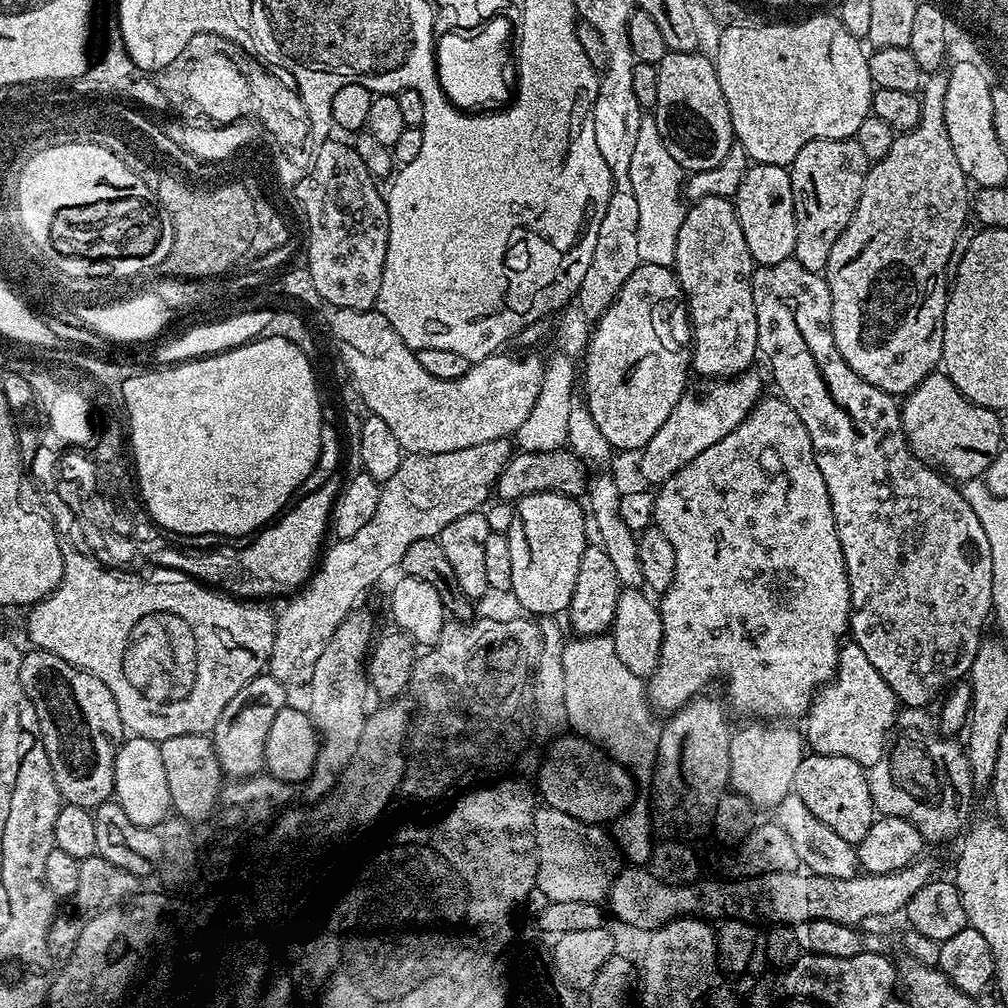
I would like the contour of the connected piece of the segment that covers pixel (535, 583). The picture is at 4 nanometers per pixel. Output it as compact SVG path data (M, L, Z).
M535 492L515 501L514 519L507 532L510 542L510 592L528 611L525 613L539 618L567 611L577 581L578 565L588 545L586 526L586 512L581 501L560 492Z

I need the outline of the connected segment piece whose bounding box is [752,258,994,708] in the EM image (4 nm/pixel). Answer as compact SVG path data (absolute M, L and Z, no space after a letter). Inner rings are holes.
M793 258L793 259L790 259L790 260L783 260L783 261L782 261L782 262L778 262L778 263L777 263L777 264L765 264L765 265L763 265L763 266L760 266L760 267L757 267L757 268L756 268L756 269L755 269L755 271L753 271L753 273L752 273L752 293L753 293L753 294L754 294L754 310L755 310L755 311L756 311L756 317L757 317L757 318L758 318L758 342L757 342L757 343L756 343L756 347L757 347L757 349L758 349L758 352L759 352L759 355L760 355L760 356L761 356L761 357L763 357L763 356L765 356L765 358L766 358L766 359L768 359L768 364L769 364L769 366L770 366L770 367L772 367L772 372L773 372L773 374L774 374L774 375L776 375L776 376L777 376L777 378L778 378L778 379L780 379L780 380L781 380L781 382L782 382L782 383L784 383L784 385L782 385L782 386L781 386L781 388L780 388L780 389L778 389L778 392L779 392L779 395L780 395L780 396L781 396L781 397L784 397L784 398L786 398L786 399L787 399L787 401L788 401L788 403L789 403L789 404L791 404L791 406L792 406L792 409L793 409L793 410L795 410L795 412L796 412L796 413L797 413L797 414L798 414L798 418L802 418L802 422L803 422L803 423L804 423L804 425L806 425L806 427L807 427L807 428L809 428L809 429L810 429L810 431L811 431L811 434L812 434L812 449L814 449L814 451L815 451L815 452L816 452L816 461L817 461L817 462L818 462L818 470L822 470L822 482L826 482L826 490L827 490L827 491L828 491L828 493L829 493L829 494L830 494L830 506L831 506L831 507L832 507L832 509L833 509L833 510L834 510L834 518L835 518L835 519L836 519L836 525L837 525L837 526L838 526L838 542L842 542L842 552L843 552L843 554L844 554L844 561L845 561L845 562L846 562L846 568L847 568L847 570L848 570L848 581L849 581L849 582L850 582L850 598L851 598L851 599L852 599L852 612L851 612L851 614L850 614L850 615L848 615L848 627L849 627L849 629L850 629L850 636L851 636L851 639L852 639L852 640L853 640L853 641L854 641L854 643L855 643L855 644L857 644L857 645L858 645L858 646L862 646L862 651L864 651L864 653L865 653L865 654L866 654L866 658L870 658L870 664L871 664L871 665L872 665L872 666L874 666L874 670L878 670L878 674L882 674L882 678L886 678L886 684L887 684L887 685L888 685L888 686L890 686L890 690L894 690L894 694L895 694L895 695L896 695L896 698L897 698L897 701L899 701L899 703L900 703L900 704L901 704L901 705L904 705L904 706L907 706L907 707L910 707L910 708L922 708L922 707L925 707L925 706L928 706L928 705L931 705L931 703L930 703L930 702L931 702L931 700L932 700L932 699L934 699L934 698L935 698L935 696L936 696L936 695L938 695L938 696L937 696L937 697L939 697L939 696L940 696L940 695L941 695L941 693L943 693L943 692L944 692L944 691L945 691L945 689L947 689L947 688L948 688L948 687L949 687L949 686L952 686L952 685L955 685L955 684L956 684L956 683L957 683L957 682L960 682L960 681L963 681L963 680L964 680L964 679L965 679L965 677L967 677L967 676L968 676L968 675L969 675L969 673L971 673L971 671L972 671L972 663L973 663L973 662L974 662L974 658L975 658L975 657L976 657L976 655L977 655L977 654L978 654L978 650L979 650L979 649L980 649L980 647L982 647L982 641L983 641L983 640L980 640L980 639L982 639L982 638L983 638L983 636L984 636L984 623L986 623L986 622L987 622L987 620L990 620L990 617L991 617L991 616L992 616L992 615L993 615L993 612L994 612L994 609L993 609L993 607L992 607L992 583L993 583L993 582L994 582L994 570L993 570L993 569L992 569L992 555L991 555L991 554L990 554L990 543L989 543L989 539L988 539L988 538L986 538L986 533L985 533L985 531L984 531L984 529L983 529L983 528L982 528L982 520L983 520L983 517L981 517L981 516L978 516L978 515L976 515L976 513L975 513L975 512L974 512L974 510L973 510L973 509L972 509L972 507L971 507L971 506L970 506L970 502L966 502L966 498L965 498L965 497L964 497L964 493L963 493L963 491L961 491L961 489L960 489L960 488L959 488L959 487L957 487L957 485L956 485L956 484L955 484L955 483L953 483L953 481L952 481L952 480L951 480L951 479L948 479L948 478L945 478L945 477L944 477L944 476L943 476L943 475L941 475L941 473L940 473L940 472L939 472L939 471L937 471L937 469L935 469L935 468L932 468L932 467L931 467L931 466L930 466L930 465L929 465L929 464L924 464L924 463L923 463L923 462L922 462L922 461L921 461L921 460L919 460L919 458L917 458L917 457L916 457L916 456L915 456L915 455L914 455L914 454L913 454L913 453L912 453L912 449L911 449L911 448L909 448L909 447L908 447L908 440L907 440L907 438L905 438L905 437L904 437L904 427L903 427L903 426L902 426L902 422L901 422L901 421L900 421L900 409L901 409L901 405L900 405L900 404L899 404L899 403L898 403L898 400L897 400L897 397L894 397L894 396L892 396L892 395L890 395L890 393L889 393L889 392L883 392L883 391L882 391L882 390L878 390L878 389L877 389L877 388L875 388L875 387L874 387L874 386L870 386L870 382L866 382L866 381L865 381L865 380L864 380L864 379L863 379L863 378L861 378L861 377L860 377L860 376L859 376L859 375L858 375L858 374L854 374L854 370L850 370L850 369L849 369L849 368L844 368L844 369L843 369L843 372L842 372L842 364L841 364L841 361L840 361L840 355L839 355L839 354L838 354L838 346L834 346L834 334L833 334L833 333L832 333L832 299L831 299L831 298L830 298L830 290L829 290L829 289L828 289L828 282L827 282L827 279L825 279L825 277L824 277L824 276L823 276L823 275L821 275L821 273L818 273L818 272L811 272L811 271L810 271L810 270L806 270L806 266L802 266L802 265L801 265L801 264L799 264L799 262L797 262L797 260L795 260L795 259L794 259L794 258ZM816 360L821 360L821 362L822 362L822 363L824 363L824 372L825 372L825 374L826 374L826 375L828 375L828 376L836 376L836 375L838 375L838 374L839 374L839 372L842 372L842 374L843 374L843 375L844 375L844 392L816 392L816 388L815 388L815 386L814 386L814 385L812 385L812 384L816 384L816 383L818 383L818 382L819 382L819 380L820 380L820 368L819 368L819 366L818 366L818 365L816 365Z

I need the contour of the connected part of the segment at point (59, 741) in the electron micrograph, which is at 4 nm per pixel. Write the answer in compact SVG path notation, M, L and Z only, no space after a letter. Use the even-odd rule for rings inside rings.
M28 650L21 655L20 681L22 690L26 690L26 698L30 698L30 706L34 706L40 741L46 750L46 758L50 758L50 770L54 774L61 801L81 804L89 810L95 809L96 805L113 795L112 758L125 731L114 694L110 694L110 690L106 690L106 682L94 678L94 674L58 658L58 654L39 650Z

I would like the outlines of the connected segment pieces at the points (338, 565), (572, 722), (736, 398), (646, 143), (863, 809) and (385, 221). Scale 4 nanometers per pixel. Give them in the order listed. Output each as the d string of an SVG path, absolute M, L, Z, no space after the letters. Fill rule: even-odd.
M503 438L466 446L462 450L450 450L446 454L405 455L398 470L383 481L374 518L349 540L337 539L332 542L336 544L329 543L319 557L318 567L295 593L297 596L278 612L272 652L267 662L271 675L281 682L288 682L299 672L307 673L314 662L318 662L325 641L355 607L356 598L379 576L399 565L410 542L427 536L439 537L440 531L450 526L454 518L477 511L489 499L490 489L506 466L510 455L508 444L509 441Z
M580 634L572 639L565 643L562 654L567 727L624 765L637 781L647 781L654 771L661 725L658 720L656 724L657 713L648 703L645 681L626 670L611 635Z
M756 370L739 372L731 378L720 378L705 396L695 400L692 394L685 395L684 399L670 410L670 418L662 422L662 426L646 442L646 446L639 453L640 472L653 486L659 486L665 480L669 480L682 466L694 462L702 450L714 446L714 442L722 442L730 430L737 428L748 417L748 411L756 406L756 403L765 395L766 389L760 381Z
M643 115L630 158L630 184L638 205L637 253L640 263L668 267L675 263L677 236L687 212L682 201L685 178L684 169L678 166L661 140L655 115Z
M808 754L798 770L795 791L810 806L811 813L826 822L826 826L830 826L838 838L846 838L846 842L858 846L862 838L870 834L872 823L878 818L868 777L866 769L850 758Z
M330 138L326 142L322 142L322 146L318 149L315 156L312 157L312 166L307 172L301 175L300 179L295 181L296 200L300 203L300 212L304 215L304 224L306 235L310 237L312 243L312 275L316 279L316 287L320 292L327 296L325 305L331 306L333 309L339 310L358 310L359 312L370 312L376 308L376 299L378 298L378 290L382 286L382 270L386 262L386 246L388 245L388 235L390 234L390 218L388 217L388 202L383 191L376 189L377 181L366 170L366 166L362 162L362 158L358 158L355 147L351 143L343 144L336 138Z

